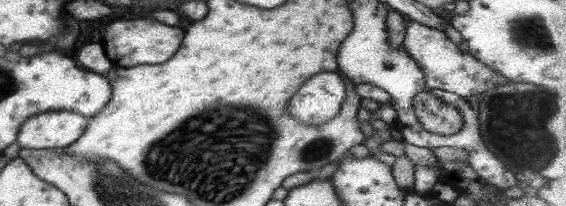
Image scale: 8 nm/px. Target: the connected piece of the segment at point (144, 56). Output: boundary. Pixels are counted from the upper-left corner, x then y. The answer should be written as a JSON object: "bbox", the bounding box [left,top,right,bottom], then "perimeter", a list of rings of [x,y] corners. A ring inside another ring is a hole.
{"bbox":[102,18,184,68],"perimeter":[[[150,18],[118,20],[106,28],[104,38],[102,38],[102,47],[104,47],[108,58],[118,67],[130,68],[140,64],[159,66],[170,60],[178,52],[184,32],[177,26],[166,26],[156,22],[156,20],[150,20]]]}

